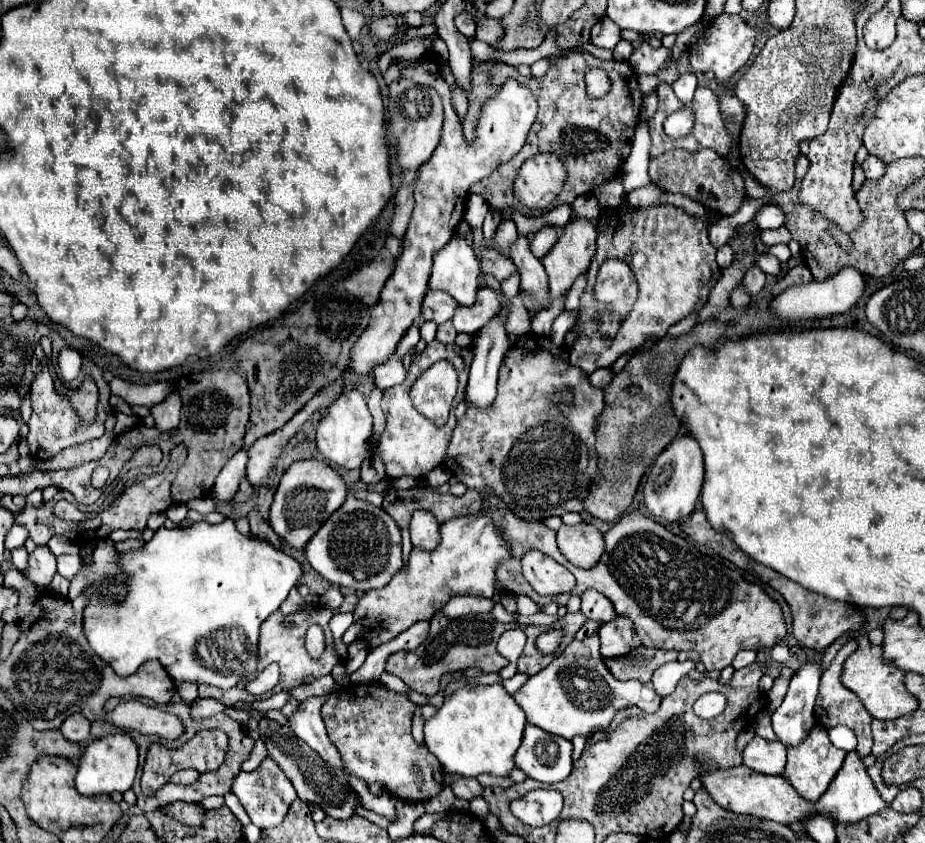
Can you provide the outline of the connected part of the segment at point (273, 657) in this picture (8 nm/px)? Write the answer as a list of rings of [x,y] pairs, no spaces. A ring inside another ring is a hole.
[[[314,609],[312,613],[306,613],[302,615],[302,619],[290,619],[290,615],[284,615],[282,611],[276,611],[272,613],[272,617],[268,617],[264,621],[264,625],[260,627],[260,645],[258,645],[258,657],[260,657],[260,663],[262,665],[270,665],[270,663],[278,663],[280,665],[280,681],[278,681],[278,687],[268,693],[268,695],[262,695],[262,697],[270,697],[274,695],[278,689],[292,689],[292,687],[298,687],[298,685],[304,685],[304,683],[312,683],[314,679],[322,677],[322,675],[328,675],[332,671],[332,667],[340,661],[336,649],[334,649],[334,641],[332,641],[332,633],[328,629],[328,621],[332,617],[332,611],[330,609]],[[284,621],[290,621],[294,627],[292,629],[286,629],[282,627]],[[316,623],[324,629],[326,633],[326,651],[322,653],[320,659],[312,659],[306,649],[304,649],[304,635],[306,635],[306,629]]]

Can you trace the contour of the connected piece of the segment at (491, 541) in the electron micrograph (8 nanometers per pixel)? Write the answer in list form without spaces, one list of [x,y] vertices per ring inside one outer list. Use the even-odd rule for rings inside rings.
[[[486,513],[454,517],[440,525],[440,535],[442,541],[434,551],[412,547],[406,567],[398,571],[386,587],[360,595],[354,617],[356,623],[362,627],[360,639],[370,649],[392,641],[398,633],[418,621],[430,621],[432,615],[440,611],[454,595],[494,595],[496,565],[508,559],[510,551],[492,519]]]

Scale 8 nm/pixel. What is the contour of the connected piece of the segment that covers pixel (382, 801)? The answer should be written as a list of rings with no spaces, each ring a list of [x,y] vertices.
[[[348,773],[348,785],[352,785],[352,791],[360,797],[360,805],[368,811],[374,811],[376,815],[382,815],[386,817],[390,823],[398,821],[398,815],[396,815],[396,797],[392,797],[390,793],[384,793],[384,795],[374,795],[366,781],[360,781],[356,775],[350,775]]]

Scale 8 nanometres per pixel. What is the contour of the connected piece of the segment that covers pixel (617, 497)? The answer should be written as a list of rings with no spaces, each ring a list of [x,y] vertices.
[[[712,321],[694,325],[692,333],[682,337],[662,337],[652,349],[632,355],[626,367],[614,375],[608,387],[604,387],[604,411],[596,421],[596,453],[598,473],[584,499],[584,511],[604,521],[616,521],[632,503],[638,483],[644,471],[656,461],[656,457],[676,439],[680,423],[672,417],[670,389],[678,363],[686,351],[694,345],[714,347],[720,341]]]

